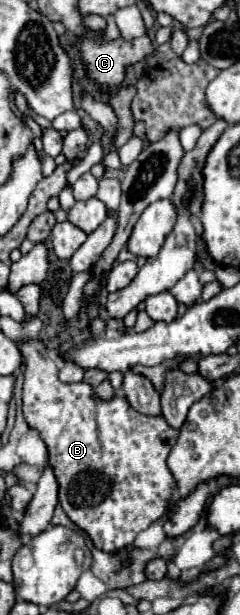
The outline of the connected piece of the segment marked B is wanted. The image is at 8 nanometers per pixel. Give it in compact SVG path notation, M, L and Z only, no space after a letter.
M26 339L16 341L16 345L26 365L24 417L30 427L40 431L40 437L48 447L50 465L54 467L60 485L60 505L64 513L88 533L96 549L114 553L124 547L130 547L136 539L136 533L148 529L154 521L166 515L170 499L174 497L174 477L166 465L166 457L178 439L178 431L172 429L162 415L148 417L136 413L124 397L102 401L94 395L94 389L84 381L72 385L62 383L58 379L56 361L50 359L44 341Z

